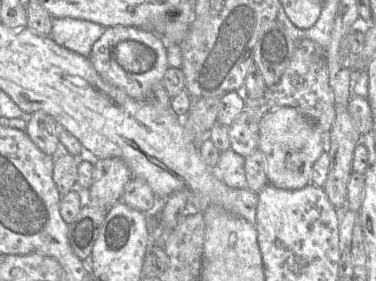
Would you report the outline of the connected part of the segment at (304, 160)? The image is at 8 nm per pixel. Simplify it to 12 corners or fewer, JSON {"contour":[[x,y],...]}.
{"contour":[[296,108],[267,112],[258,148],[268,182],[310,184],[326,135]]}

